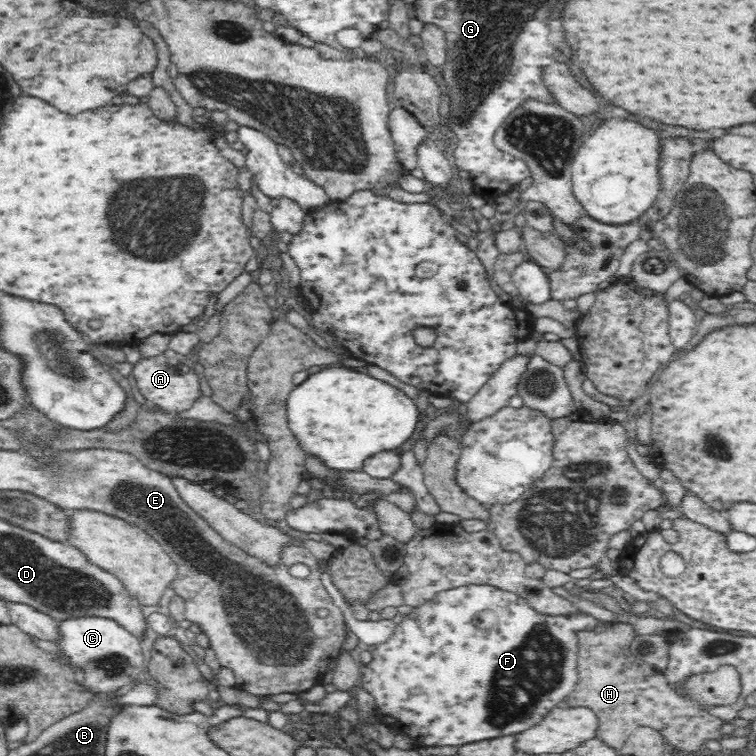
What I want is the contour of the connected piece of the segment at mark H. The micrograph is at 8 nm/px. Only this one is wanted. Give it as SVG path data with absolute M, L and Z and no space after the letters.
M612 622L600 634L594 632L594 629L579 632L577 635L578 688L574 688L574 692L565 698L566 704L569 707L591 708L600 722L597 739L617 751L624 746L632 732L640 727L657 730L664 740L665 748L674 748L674 752L698 752L705 748L706 740L721 738L720 728L724 722L710 714L709 708L732 705L736 702L740 694L738 671L730 665L723 665L714 672L689 675L678 684L670 684L664 670L656 670L631 654L630 645L636 635L632 624L626 622Z

